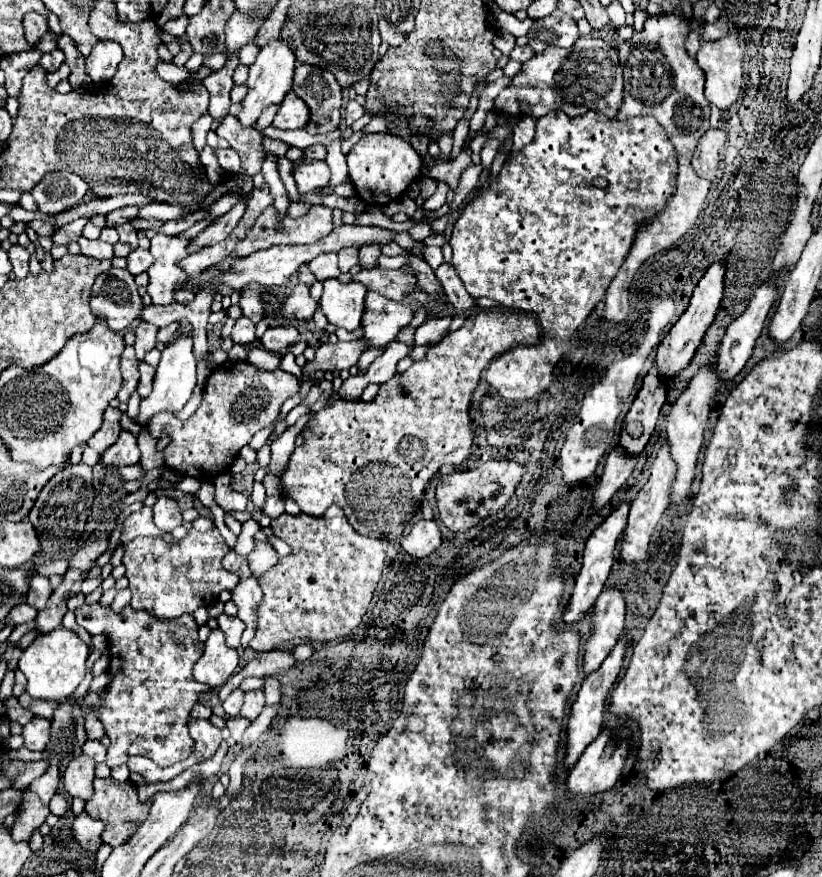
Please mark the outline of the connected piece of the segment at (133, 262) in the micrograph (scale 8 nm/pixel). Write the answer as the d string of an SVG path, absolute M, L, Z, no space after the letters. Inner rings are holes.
M135 248L135 250L127 256L127 270L129 270L133 276L145 272L151 264L153 264L153 256L151 256L149 250Z

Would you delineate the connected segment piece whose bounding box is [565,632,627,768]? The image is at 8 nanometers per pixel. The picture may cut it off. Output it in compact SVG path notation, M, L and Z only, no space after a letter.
M623 632L623 634L619 636L615 648L611 650L611 654L603 660L601 668L597 668L597 672L591 672L591 674L585 678L585 682L583 682L583 686L581 686L581 690L579 690L573 706L571 706L571 718L569 718L569 722L567 722L567 760L565 760L565 766L567 766L567 768L573 768L573 766L575 766L577 758L583 754L583 750L591 744L591 740L593 740L593 738L601 732L601 728L603 728L605 704L607 704L609 692L611 692L611 688L613 688L613 684L615 684L615 680L617 680L617 676L619 676L619 672L621 672L623 658L625 658L625 650L627 650L627 634Z

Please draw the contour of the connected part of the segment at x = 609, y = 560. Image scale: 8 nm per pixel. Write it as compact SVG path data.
M621 502L619 508L615 508L615 510L603 520L603 524L599 524L599 526L593 530L593 534L589 536L589 540L587 540L587 544L585 544L585 554L583 554L583 568L581 568L581 572L579 572L579 576L577 576L575 590L573 590L573 596L571 596L571 604L567 606L567 612L565 612L565 616L563 616L565 622L577 622L577 620L581 620L581 618L583 618L583 612L587 612L587 610L595 604L597 596L601 594L603 584L605 584L605 580L607 580L607 576L609 576L609 570L611 570L611 566L613 566L613 562L615 562L613 552L615 552L617 540L619 540L619 538L623 536L623 532L625 532L629 508L631 508L629 502Z

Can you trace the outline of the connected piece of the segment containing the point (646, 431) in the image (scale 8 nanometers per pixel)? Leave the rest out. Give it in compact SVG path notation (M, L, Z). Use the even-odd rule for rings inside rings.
M651 368L643 378L643 386L623 422L619 444L627 452L639 454L649 442L649 436L653 434L659 418L659 410L667 400L667 392L669 388L665 388L661 380L657 380L657 368Z

